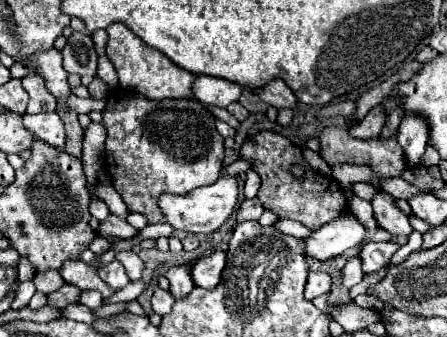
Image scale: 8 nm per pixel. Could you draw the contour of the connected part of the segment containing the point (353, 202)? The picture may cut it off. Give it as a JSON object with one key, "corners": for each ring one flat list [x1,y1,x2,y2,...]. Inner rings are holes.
{"corners":[[357,196,349,198,349,204,347,206,351,208,351,211,365,226,365,238,363,238,363,244,359,244,359,250,361,250,367,242,371,242,371,236,377,232,378,224,374,218,373,208,367,200,361,200]]}

